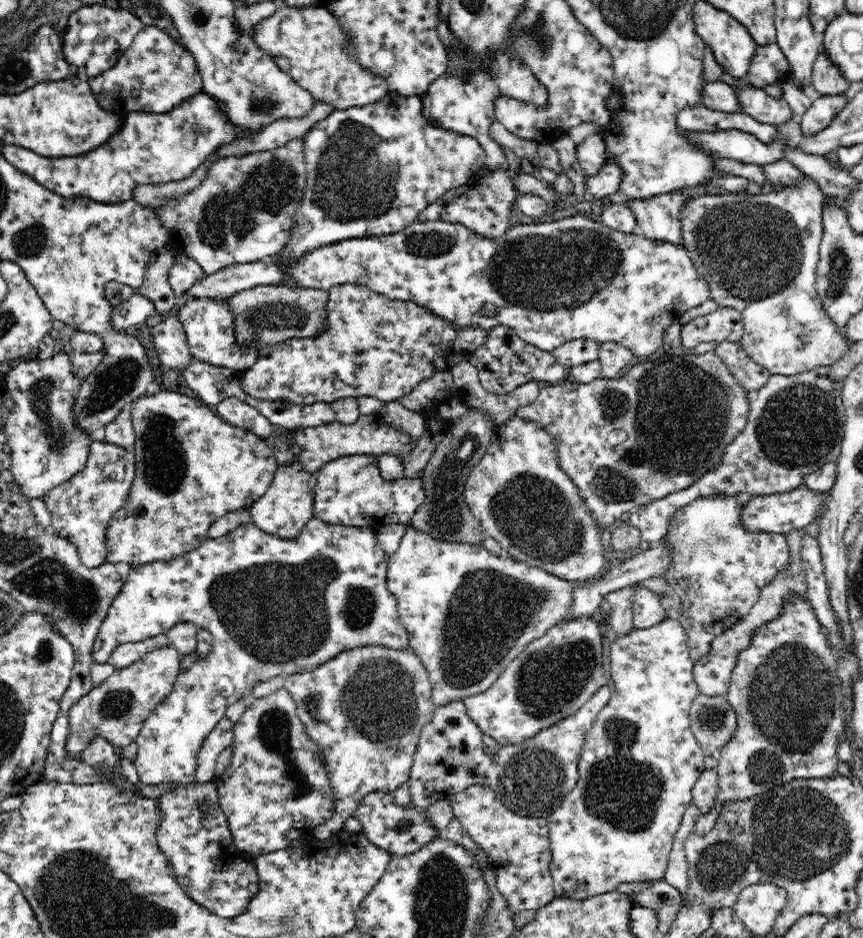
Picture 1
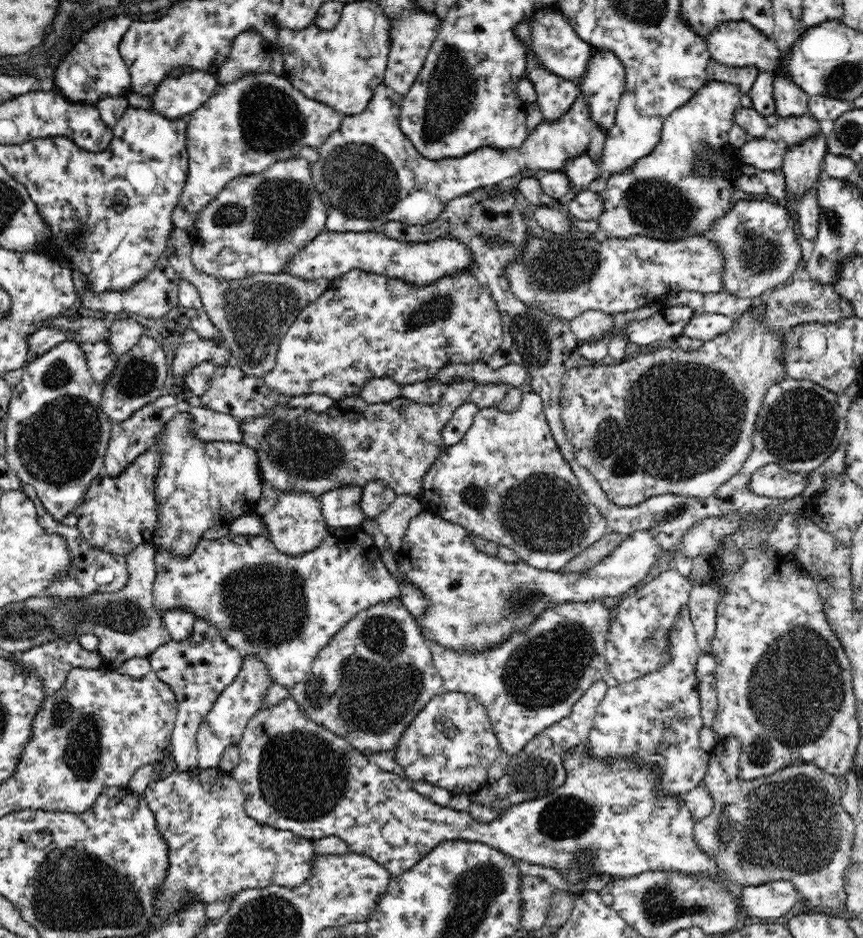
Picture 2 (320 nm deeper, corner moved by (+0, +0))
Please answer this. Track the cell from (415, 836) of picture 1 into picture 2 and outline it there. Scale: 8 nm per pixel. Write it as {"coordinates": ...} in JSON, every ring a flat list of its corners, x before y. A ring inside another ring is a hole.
{"coordinates":[[292,697,284,699,282,702,277,703,276,706,262,709,258,714,253,715,252,721,248,722,242,739,236,746,239,749,240,760,239,764,230,771,230,775,240,784,241,790,244,792,245,811,248,813,248,816,272,828,293,832,311,841,326,838,327,836,336,836,348,844,351,853,367,855,371,860,386,868,391,877,404,874,404,871,410,870,425,855,430,854,435,846,451,840,483,842,513,857,515,860,524,860,530,864,546,868,552,867,552,869,556,869,558,872,564,871,565,868,570,868,578,861,581,861,581,859,578,859,578,852,594,852,594,857,590,860,590,866,594,867,594,874,596,875,606,873,611,876,615,875,616,877,628,878,635,877,648,870,675,870,677,873,716,878,716,875,720,873,716,862,698,848,696,839,694,838,696,822,692,814,689,813,685,801,681,800,680,797,654,796,654,788,661,783,660,770,658,768,649,768,648,764,635,764,628,761,608,762,597,760,595,757,586,757,586,754,582,753,583,746,580,745,573,749,568,749,566,757,563,758,564,771,567,773,564,785,561,785,557,790,554,790,554,793,548,794,546,797,534,798,531,801,520,802,518,805,506,804,506,812,502,816,497,816,494,820,490,820,490,822,478,822,469,811,462,812,450,807,443,807,424,798,423,795,418,794,418,792,412,789,412,783,408,779,405,779,404,776,401,776,396,771,382,770,377,764,370,762,368,756,353,749,343,737,333,734,330,730,324,729,322,726,316,725,313,721,309,721,304,709]]}

